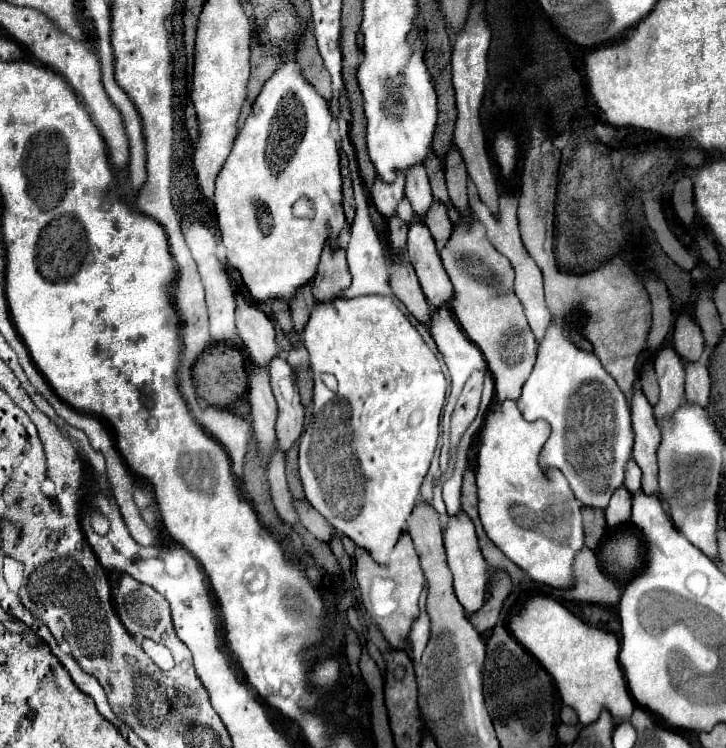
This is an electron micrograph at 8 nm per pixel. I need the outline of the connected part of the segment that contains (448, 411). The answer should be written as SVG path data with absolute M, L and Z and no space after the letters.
M432 309L432 327L430 327L430 333L432 333L432 339L436 341L438 345L438 351L442 353L444 357L444 363L450 371L450 379L452 379L452 391L450 391L450 397L448 397L448 403L444 407L444 415L442 415L442 439L444 439L444 445L442 445L442 451L440 451L440 469L446 471L448 467L448 459L450 459L450 447L448 447L448 433L450 433L450 415L452 415L452 409L460 397L460 391L466 383L466 379L472 375L474 369L482 367L486 369L486 361L480 353L480 349L462 333L462 329L458 327L458 323L454 321L452 313L450 311L442 311L442 309Z

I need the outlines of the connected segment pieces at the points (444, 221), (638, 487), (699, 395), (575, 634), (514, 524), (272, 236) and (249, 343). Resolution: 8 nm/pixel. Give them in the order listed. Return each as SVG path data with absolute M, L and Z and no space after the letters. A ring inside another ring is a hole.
M434 201L432 209L428 211L428 219L426 221L428 221L426 227L430 229L432 239L436 243L436 249L442 251L444 245L448 243L448 239L450 239L450 233L452 233L452 223L450 223L450 219L446 215L446 207L442 203Z
M630 461L630 463L626 465L626 481L624 481L624 487L626 487L632 495L642 491L642 471L640 471L640 467L638 467L634 461Z
M684 363L686 369L686 399L692 405L708 407L710 399L710 375L704 363Z
M530 597L508 623L512 635L526 647L542 667L552 675L564 705L578 713L582 725L592 725L602 711L608 711L616 723L632 715L632 697L626 687L624 671L618 661L620 641L606 631L588 627L552 597Z
M506 401L502 405L494 405L486 417L486 425L480 433L478 447L478 499L480 499L480 521L494 541L494 545L512 559L528 577L538 583L544 583L552 589L570 591L576 585L574 579L574 557L584 547L584 527L580 515L580 501L572 495L568 481L558 469L550 469L548 475L542 473L538 465L538 455L542 445L550 435L550 427L546 421L528 423L514 401Z
M282 63L280 69L266 81L262 93L256 97L252 113L238 133L232 153L216 179L214 193L216 217L222 233L222 243L226 247L228 265L240 271L254 303L284 301L286 305L290 305L296 293L312 283L318 275L318 263L326 243L330 243L332 251L338 249L340 231L346 227L342 209L342 177L338 163L340 155L338 145L332 137L332 115L328 111L328 103L302 77L298 63ZM302 197L312 203L310 219L296 217L292 211L294 203Z
M236 293L236 327L238 335L248 349L252 363L264 371L268 371L268 363L280 355L280 347L276 343L276 331L272 321L254 305L246 303L246 299Z

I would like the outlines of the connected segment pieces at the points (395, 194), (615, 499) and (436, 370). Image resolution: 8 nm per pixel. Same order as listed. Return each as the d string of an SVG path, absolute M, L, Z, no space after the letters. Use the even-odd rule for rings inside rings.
M400 175L396 183L384 183L382 179L376 179L372 187L372 201L376 209L386 217L394 217L398 203L404 199L404 177Z
M620 487L614 491L610 499L610 505L606 509L606 521L608 527L614 531L630 525L630 519L632 519L632 495L628 495L624 487Z
M368 295L368 297L354 297L354 299L334 299L332 303L316 303L308 321L308 327L304 329L304 347L310 353L310 365L314 371L314 403L316 403L316 411L320 411L320 407L324 407L324 403L332 403L332 399L344 399L344 403L348 403L348 427L352 427L352 451L356 451L356 459L360 459L360 475L364 475L364 499L360 499L360 511L356 511L356 515L336 515L336 511L332 511L332 507L328 507L328 499L324 499L324 491L320 491L320 483L316 483L316 471L312 471L312 459L308 459L308 439L300 439L300 477L302 477L302 485L306 491L306 501L332 525L336 527L338 533L350 537L358 549L368 551L374 561L378 565L388 565L390 563L390 551L394 549L394 543L398 543L400 535L406 533L406 523L408 517L412 513L412 509L418 503L418 495L420 495L420 485L424 481L424 475L430 469L436 445L438 445L438 435L440 435L440 413L442 413L442 405L444 405L444 397L446 397L446 379L440 367L440 361L436 359L436 355L430 351L430 347L424 343L424 339L420 337L420 333L414 329L414 325L408 321L408 317L396 307L396 303L392 301L392 297L386 295ZM330 373L338 379L338 391L332 393L326 383L324 383L324 375Z

